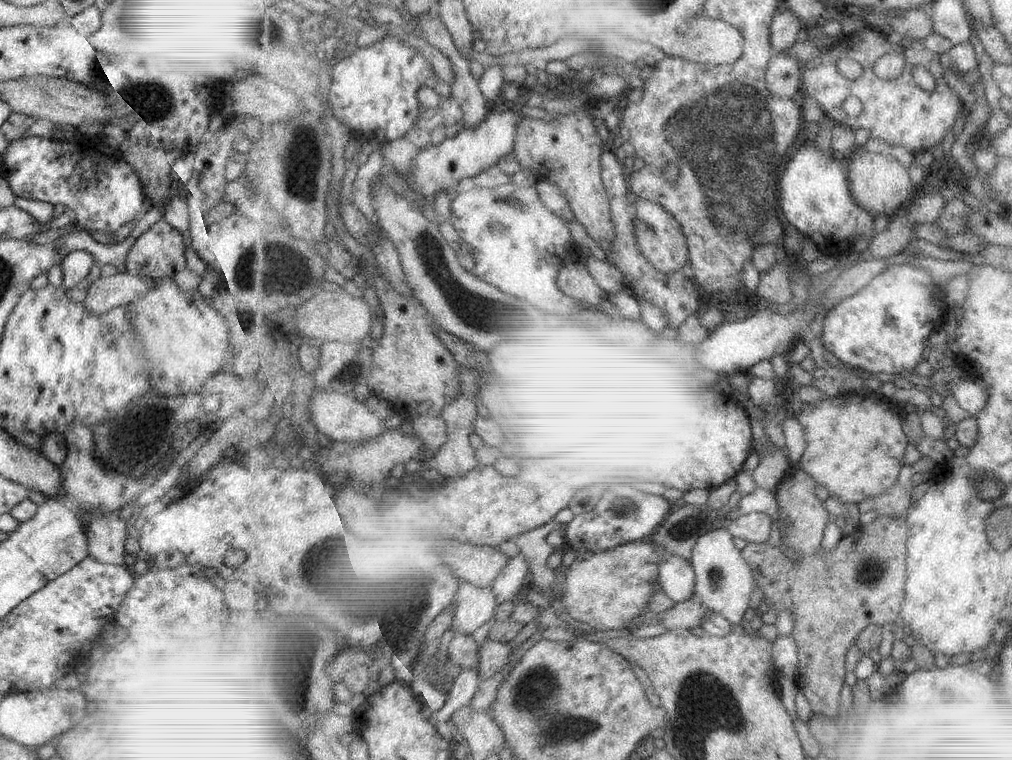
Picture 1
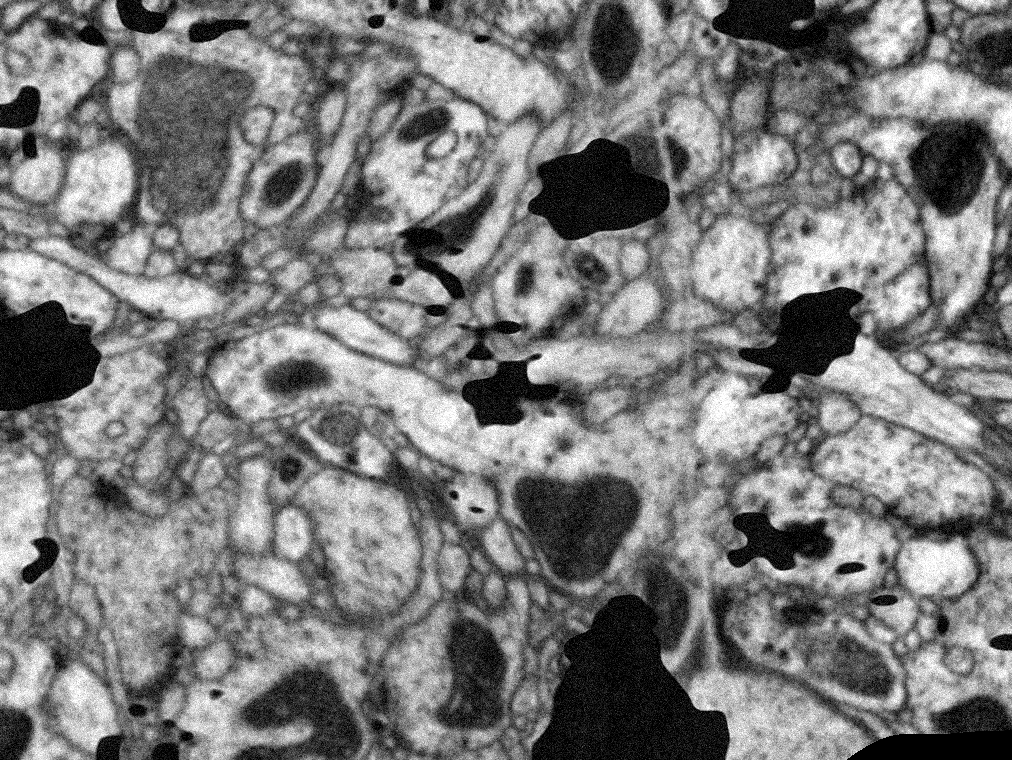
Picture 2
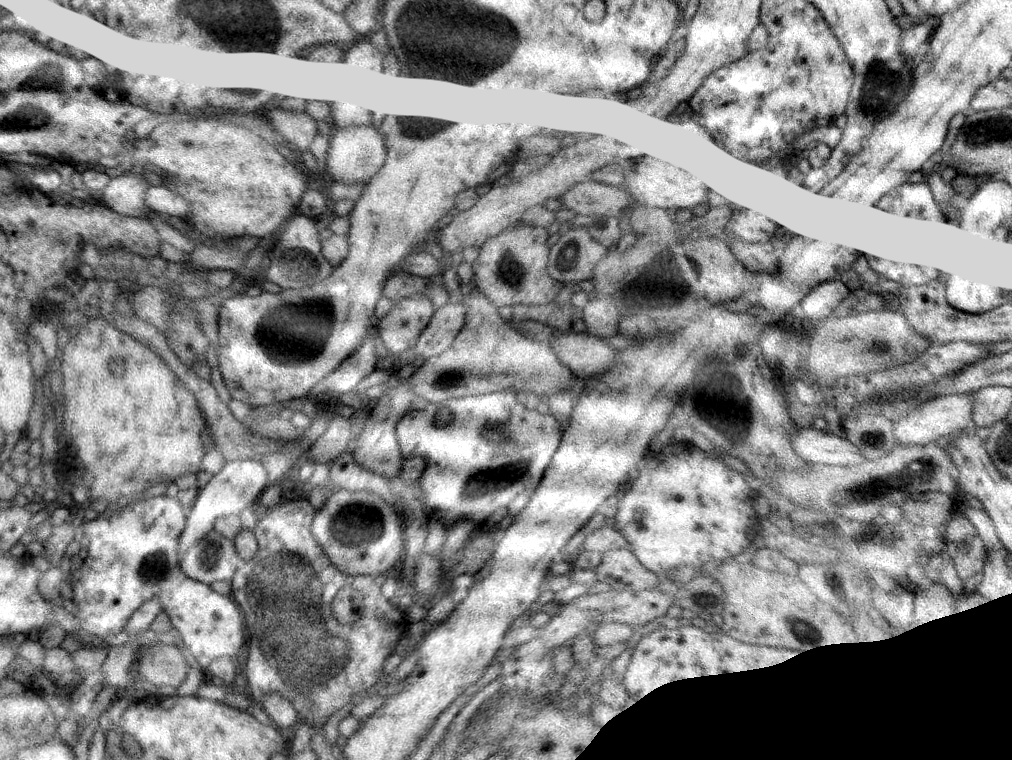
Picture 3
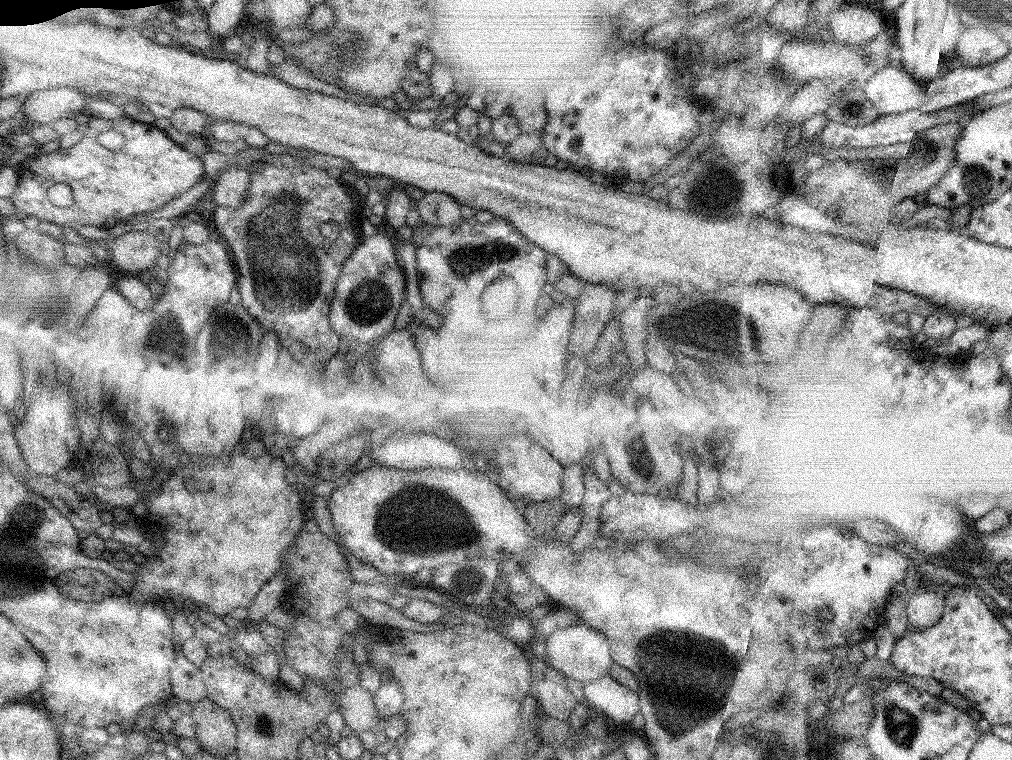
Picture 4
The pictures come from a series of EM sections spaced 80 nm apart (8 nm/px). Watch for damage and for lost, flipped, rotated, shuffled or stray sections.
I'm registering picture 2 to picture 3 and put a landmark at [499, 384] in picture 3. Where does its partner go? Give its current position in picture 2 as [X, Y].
[462, 201]

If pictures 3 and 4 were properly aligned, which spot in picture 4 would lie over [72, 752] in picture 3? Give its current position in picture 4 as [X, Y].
[9, 217]

